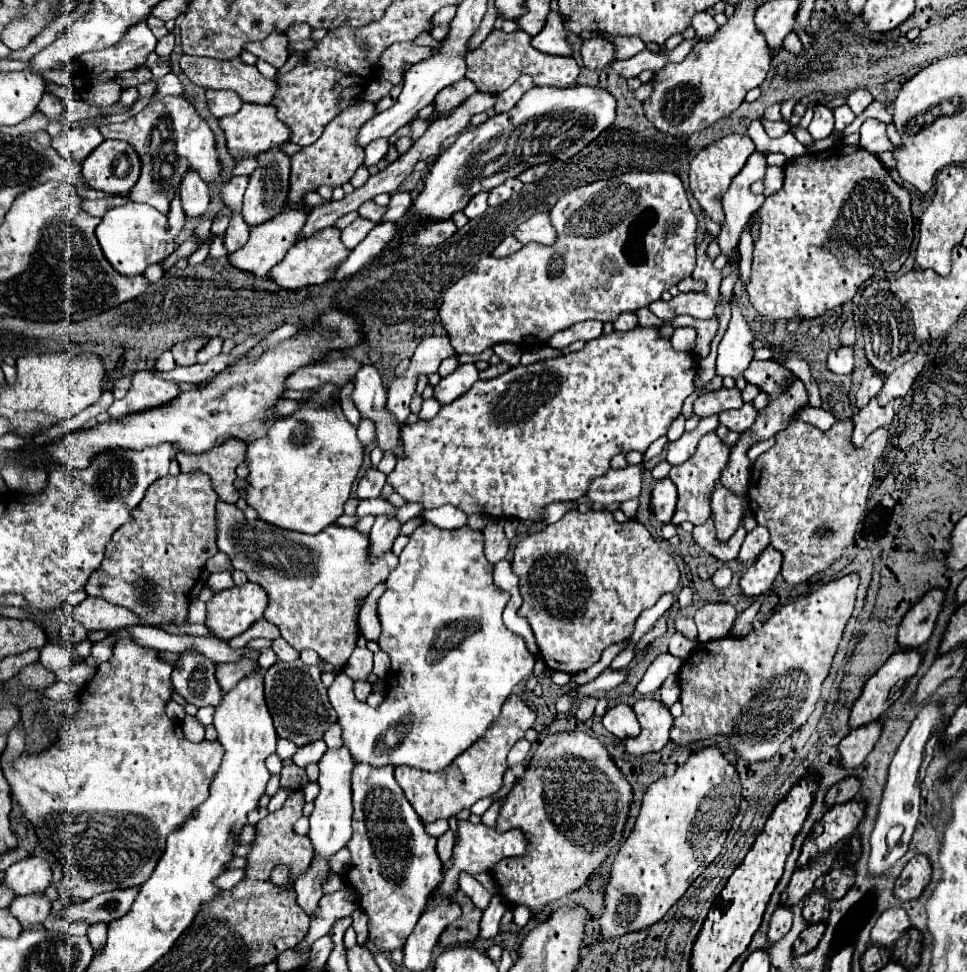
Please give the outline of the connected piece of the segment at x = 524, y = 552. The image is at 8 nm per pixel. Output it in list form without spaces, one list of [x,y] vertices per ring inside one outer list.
[[[569,510],[559,522],[525,536],[515,546],[511,568],[519,578],[523,598],[519,616],[529,620],[545,666],[571,674],[587,670],[601,658],[607,646],[629,638],[639,614],[679,586],[675,560],[653,540],[649,530],[635,518],[619,524],[607,510],[591,510],[587,514]]]

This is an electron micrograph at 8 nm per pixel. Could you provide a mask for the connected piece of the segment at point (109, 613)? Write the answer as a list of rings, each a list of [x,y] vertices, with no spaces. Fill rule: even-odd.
[[[85,598],[77,608],[73,608],[73,620],[81,622],[85,630],[105,630],[137,624],[137,616],[121,606],[109,604],[103,598]]]

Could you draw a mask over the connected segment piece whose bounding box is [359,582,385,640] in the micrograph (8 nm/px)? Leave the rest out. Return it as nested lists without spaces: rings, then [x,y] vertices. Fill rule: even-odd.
[[[385,582],[377,584],[375,590],[369,594],[367,602],[363,604],[363,610],[361,610],[361,616],[359,616],[359,632],[367,640],[377,640],[379,634],[381,634],[381,624],[379,624],[379,618],[377,618],[377,600],[383,592],[385,592]]]

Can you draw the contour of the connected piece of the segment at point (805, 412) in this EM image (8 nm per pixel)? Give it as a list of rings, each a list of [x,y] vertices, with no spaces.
[[[811,406],[801,408],[799,414],[795,414],[795,418],[797,418],[797,420],[805,420],[805,422],[809,422],[809,424],[815,424],[815,426],[821,428],[821,430],[831,428],[831,424],[835,422],[835,418],[833,418],[831,412],[827,412],[827,410],[823,410],[823,408],[811,408]]]

